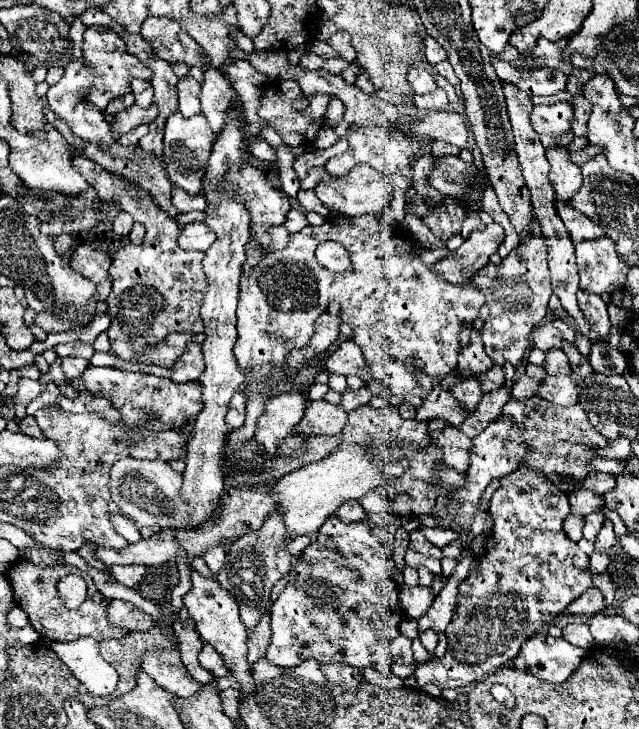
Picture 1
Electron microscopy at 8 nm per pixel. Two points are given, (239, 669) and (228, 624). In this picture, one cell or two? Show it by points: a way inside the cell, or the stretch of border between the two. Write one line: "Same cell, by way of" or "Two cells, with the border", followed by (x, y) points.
Same cell, by way of (235, 647)

